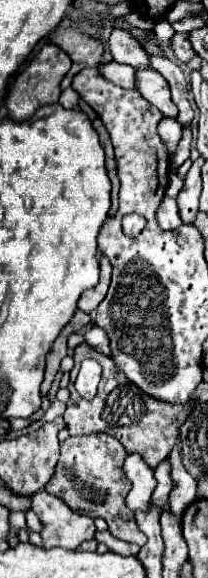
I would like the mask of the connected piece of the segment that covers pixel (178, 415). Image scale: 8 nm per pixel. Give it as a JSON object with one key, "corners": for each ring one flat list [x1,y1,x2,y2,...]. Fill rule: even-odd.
{"corners":[[79,343,75,347,73,359,75,359,75,367,71,369,71,381,67,385,67,389,71,391,71,399,67,401,67,411,63,415,69,435,75,437,75,435,89,435,89,433,109,433,123,443,127,453,139,453,147,461,147,465,153,469,163,459,167,459,169,451,177,445,177,433,179,433,181,425,185,423,185,417,189,417,191,405,189,403,187,405,169,405,169,403,161,403,161,401,145,395,141,389,137,389,137,385,127,381,127,377,115,367,111,357,97,353,87,343],[83,359,95,359,103,367,99,391,93,401,85,401,73,387,73,381,77,377,77,371,79,371,79,365]]}

